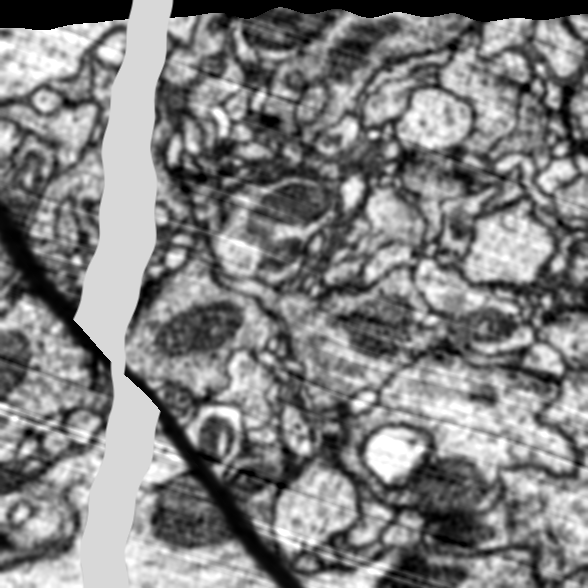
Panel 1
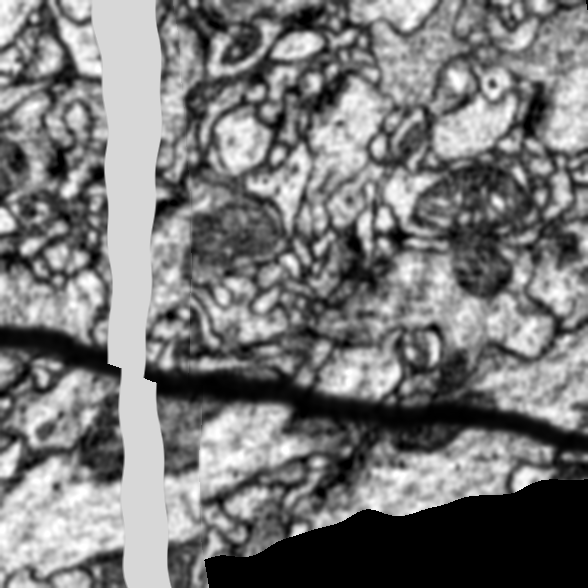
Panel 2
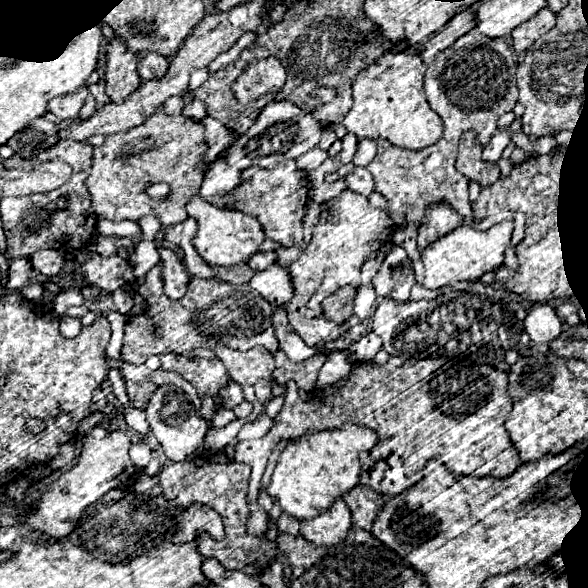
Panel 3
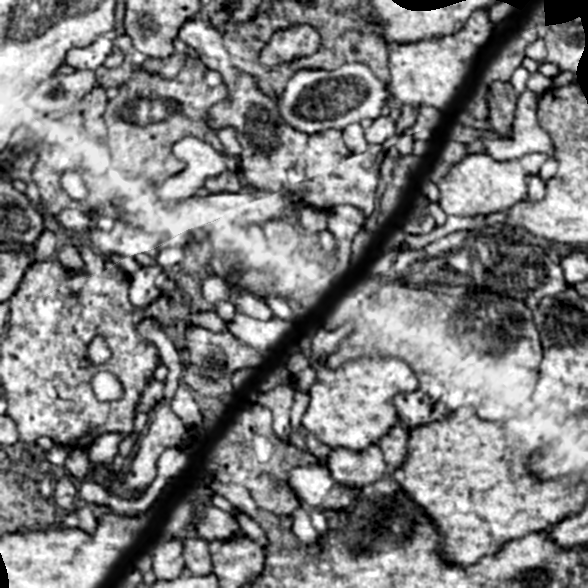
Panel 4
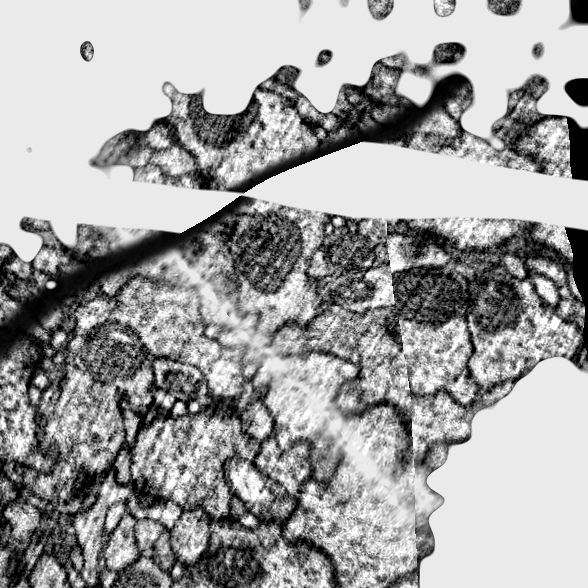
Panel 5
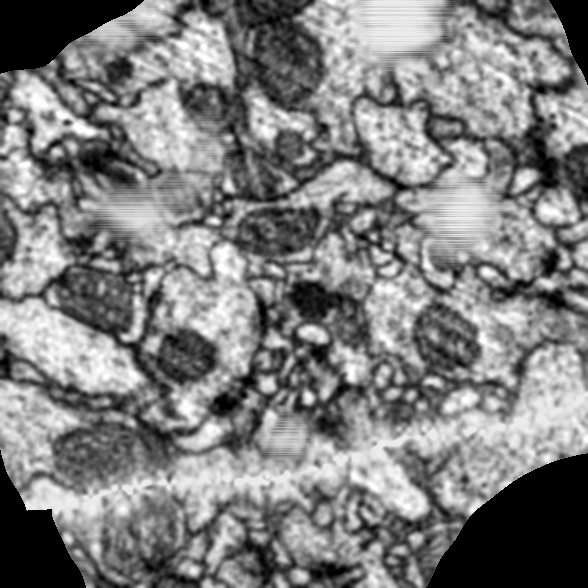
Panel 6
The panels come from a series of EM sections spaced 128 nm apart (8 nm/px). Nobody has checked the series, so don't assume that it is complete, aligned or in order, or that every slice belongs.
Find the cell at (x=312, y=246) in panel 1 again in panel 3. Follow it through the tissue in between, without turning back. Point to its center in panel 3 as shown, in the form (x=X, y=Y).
(x=263, y=259)

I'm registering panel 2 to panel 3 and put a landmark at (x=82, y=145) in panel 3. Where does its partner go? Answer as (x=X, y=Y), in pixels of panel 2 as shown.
(x=24, y=96)

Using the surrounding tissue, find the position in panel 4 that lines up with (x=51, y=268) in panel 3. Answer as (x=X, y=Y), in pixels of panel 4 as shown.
(x=95, y=233)

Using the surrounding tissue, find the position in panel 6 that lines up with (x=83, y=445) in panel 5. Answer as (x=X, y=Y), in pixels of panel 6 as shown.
(x=538, y=332)

